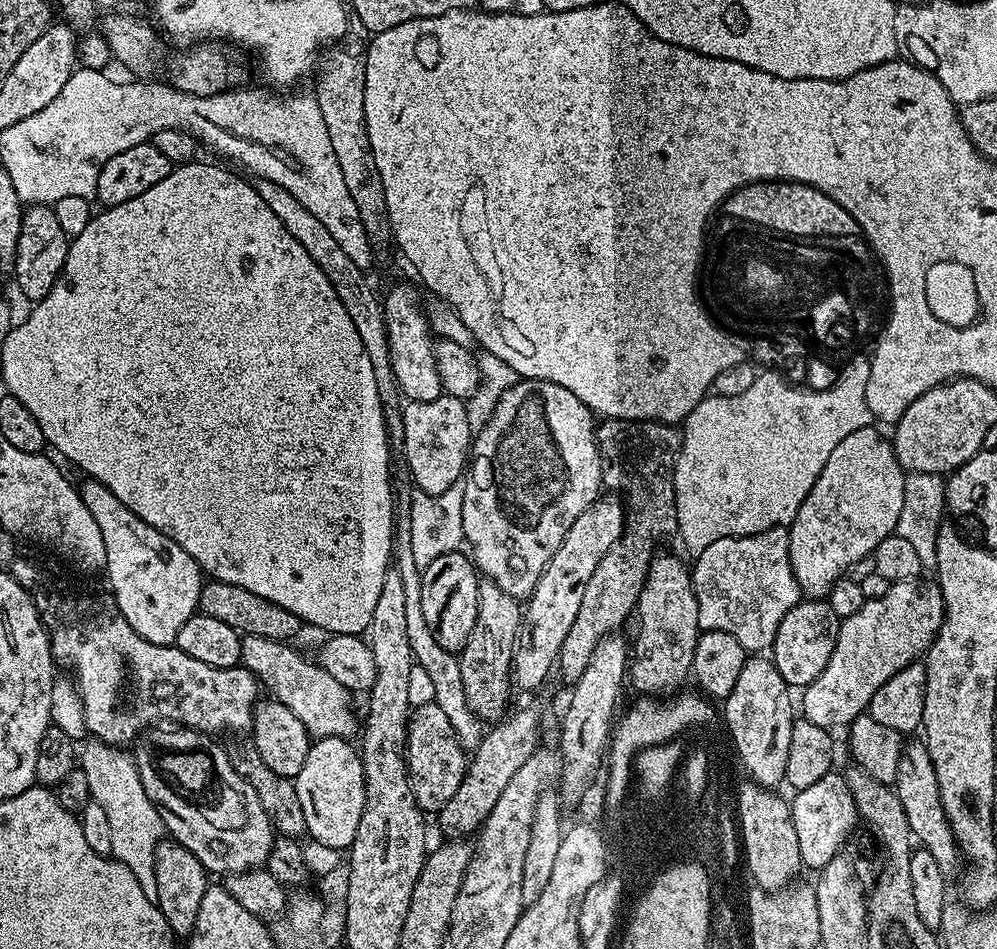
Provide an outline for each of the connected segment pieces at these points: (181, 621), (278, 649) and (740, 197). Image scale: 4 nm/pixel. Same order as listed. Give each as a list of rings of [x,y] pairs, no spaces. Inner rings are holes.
[[[91,478],[79,485],[86,510],[94,514],[98,530],[102,530],[102,543],[106,545],[106,566],[110,594],[116,600],[122,618],[134,626],[134,630],[146,642],[175,645],[178,630],[186,626],[191,616],[197,615],[200,606],[202,573],[198,562],[178,546],[162,530],[142,522],[134,510],[122,506],[102,482]]]
[[[243,635],[241,637],[242,654],[240,655],[241,665],[250,670],[256,676],[261,685],[269,692],[273,699],[276,699],[288,710],[297,715],[298,720],[306,726],[309,737],[320,739],[322,737],[342,737],[351,739],[358,730],[358,716],[356,718],[351,706],[354,700],[353,693],[350,693],[340,682],[335,681],[326,670],[322,670],[317,663],[306,660],[298,651],[292,648],[293,645],[281,640],[262,638],[261,635]]]
[[[760,181],[748,184],[729,195],[721,204],[720,210],[723,214],[747,217],[790,232],[847,235],[848,232],[860,231],[858,222],[854,221],[854,216],[848,210],[844,210],[824,191],[806,183]]]

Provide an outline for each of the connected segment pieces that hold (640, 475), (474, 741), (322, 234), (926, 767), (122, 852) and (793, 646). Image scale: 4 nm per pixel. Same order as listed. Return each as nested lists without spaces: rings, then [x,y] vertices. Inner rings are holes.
[[[604,418],[596,424],[596,449],[600,451],[600,470],[605,485],[617,488],[619,495],[626,501],[624,513],[624,529],[618,542],[606,550],[606,558],[598,562],[598,570],[590,577],[586,585],[586,594],[582,594],[582,606],[578,606],[578,614],[574,617],[574,624],[566,633],[562,642],[562,650],[558,661],[558,672],[575,682],[582,678],[582,670],[590,666],[590,657],[594,648],[603,636],[611,636],[616,628],[628,615],[637,611],[639,595],[647,580],[648,571],[654,567],[654,557],[657,555],[656,540],[677,531],[676,526],[676,495],[674,494],[674,470],[676,469],[676,455],[680,452],[680,438],[682,432],[677,425],[662,424],[659,420],[614,420]]]
[[[414,562],[408,564],[408,568],[399,570],[398,574],[402,578],[403,586],[405,587],[406,636],[407,642],[410,643],[413,661],[422,666],[425,671],[428,671],[429,679],[432,680],[434,687],[434,702],[438,706],[442,706],[442,711],[446,713],[446,718],[450,718],[450,726],[454,726],[454,734],[458,738],[458,742],[465,750],[479,749],[480,739],[484,737],[486,728],[472,711],[468,709],[461,680],[459,657],[455,653],[446,651],[444,647],[438,645],[432,628],[427,625],[426,618],[422,617],[422,570]]]
[[[269,179],[257,181],[255,183],[258,194],[267,202],[270,210],[277,214],[279,221],[286,226],[286,230],[302,243],[303,248],[310,258],[317,262],[326,278],[329,279],[334,292],[342,301],[342,306],[346,309],[346,314],[353,319],[354,326],[357,327],[358,336],[362,340],[362,346],[369,355],[370,364],[374,369],[374,382],[378,387],[380,405],[384,410],[384,424],[387,426],[389,447],[396,452],[403,451],[405,442],[405,422],[400,389],[397,380],[394,378],[393,364],[390,362],[389,338],[386,334],[386,324],[384,316],[384,306],[381,297],[374,294],[374,290],[366,278],[367,273],[351,261],[341,244],[322,222],[310,214],[308,210],[288,190],[285,190],[276,182]]]
[[[909,739],[905,743],[894,791],[898,802],[902,802],[902,810],[906,810],[906,822],[910,822],[910,830],[919,847],[930,850],[944,873],[952,874],[956,863],[961,863],[962,857],[950,830],[946,810],[942,806],[942,794],[938,792],[938,774],[934,772],[934,762],[930,762],[930,750],[923,739]]]
[[[92,738],[79,749],[78,766],[86,774],[86,782],[90,782],[92,800],[102,806],[107,815],[113,842],[111,855],[121,860],[130,870],[130,874],[138,878],[138,886],[142,886],[142,894],[155,897],[156,847],[165,839],[166,829],[160,811],[154,806],[154,802],[150,802],[142,786],[142,778],[136,769],[135,759],[124,752],[127,751],[123,747],[104,744],[101,740]]]
[[[804,598],[789,610],[786,618],[782,618],[782,626],[778,626],[778,634],[770,649],[770,659],[789,689],[803,690],[810,682],[826,670],[826,662],[830,662],[830,654],[834,654],[834,646],[838,642],[838,630],[841,617],[830,610],[827,599]]]

